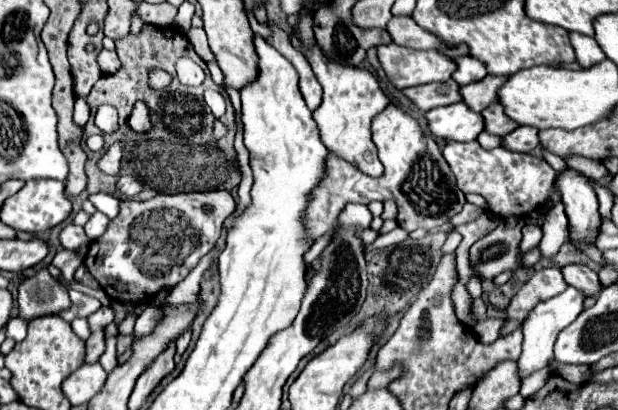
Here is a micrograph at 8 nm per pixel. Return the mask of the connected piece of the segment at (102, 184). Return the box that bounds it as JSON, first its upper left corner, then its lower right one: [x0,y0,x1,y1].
[86,152,116,196]

